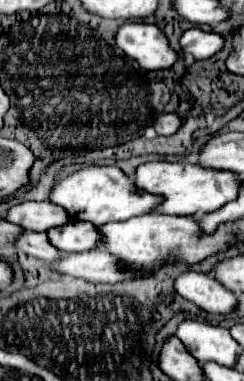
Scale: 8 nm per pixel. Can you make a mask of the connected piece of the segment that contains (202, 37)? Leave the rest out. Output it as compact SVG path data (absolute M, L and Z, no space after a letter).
M191 28L181 36L181 50L193 60L211 58L217 52L221 52L223 46L225 46L225 38L221 34L203 32L201 28Z

